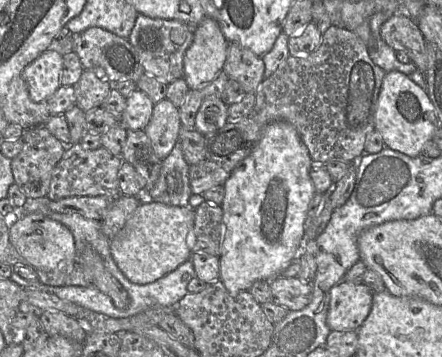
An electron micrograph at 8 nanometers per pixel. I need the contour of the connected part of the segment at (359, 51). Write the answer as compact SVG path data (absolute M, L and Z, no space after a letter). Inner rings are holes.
M331 25L323 32L321 44L314 52L306 56L290 55L271 76L264 78L256 91L255 106L248 116L237 122L227 122L221 129L204 135L205 160L214 161L231 173L253 151L263 130L277 121L286 121L296 128L313 162L359 160L365 153L367 136L375 130L375 111L385 74L386 71L371 60L368 45L354 32Z

